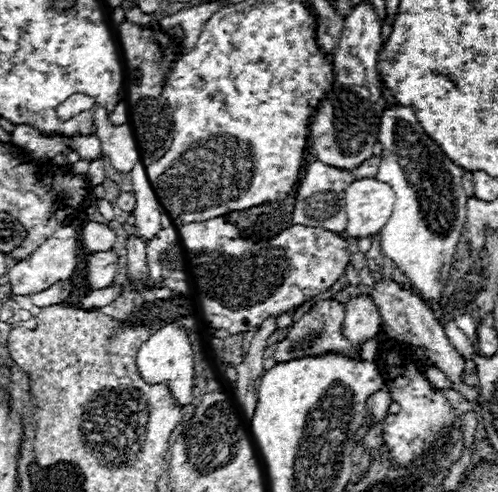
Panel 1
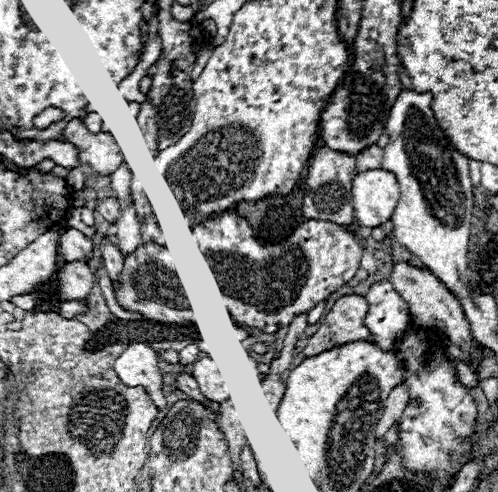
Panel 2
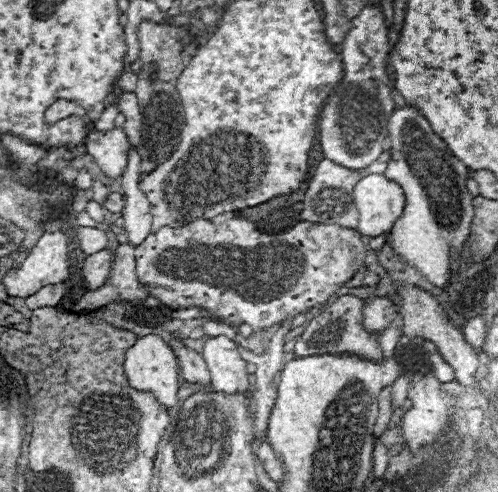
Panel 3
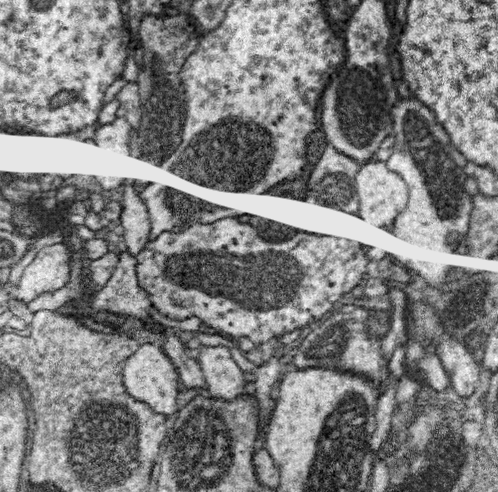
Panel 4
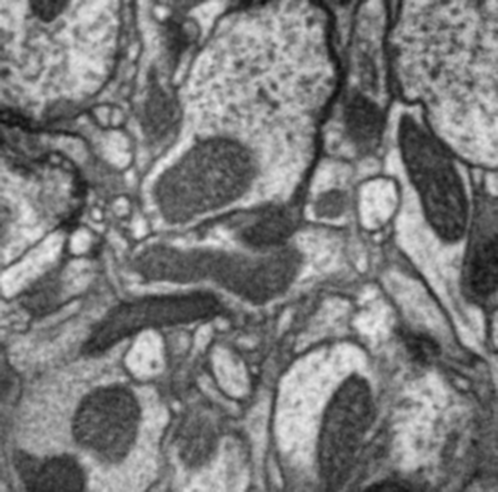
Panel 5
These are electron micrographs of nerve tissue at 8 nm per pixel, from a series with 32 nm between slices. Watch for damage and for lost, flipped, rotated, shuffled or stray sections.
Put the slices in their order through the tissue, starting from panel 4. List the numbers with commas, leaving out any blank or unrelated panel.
4, 3, 1, 2, 5

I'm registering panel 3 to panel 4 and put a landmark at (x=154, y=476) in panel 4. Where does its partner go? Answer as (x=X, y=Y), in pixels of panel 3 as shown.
(x=155, y=468)

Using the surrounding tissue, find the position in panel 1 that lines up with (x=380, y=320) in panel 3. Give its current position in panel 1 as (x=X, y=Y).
(x=365, y=325)

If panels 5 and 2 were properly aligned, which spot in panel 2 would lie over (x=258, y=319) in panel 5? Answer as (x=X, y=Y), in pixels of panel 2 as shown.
(x=271, y=327)

